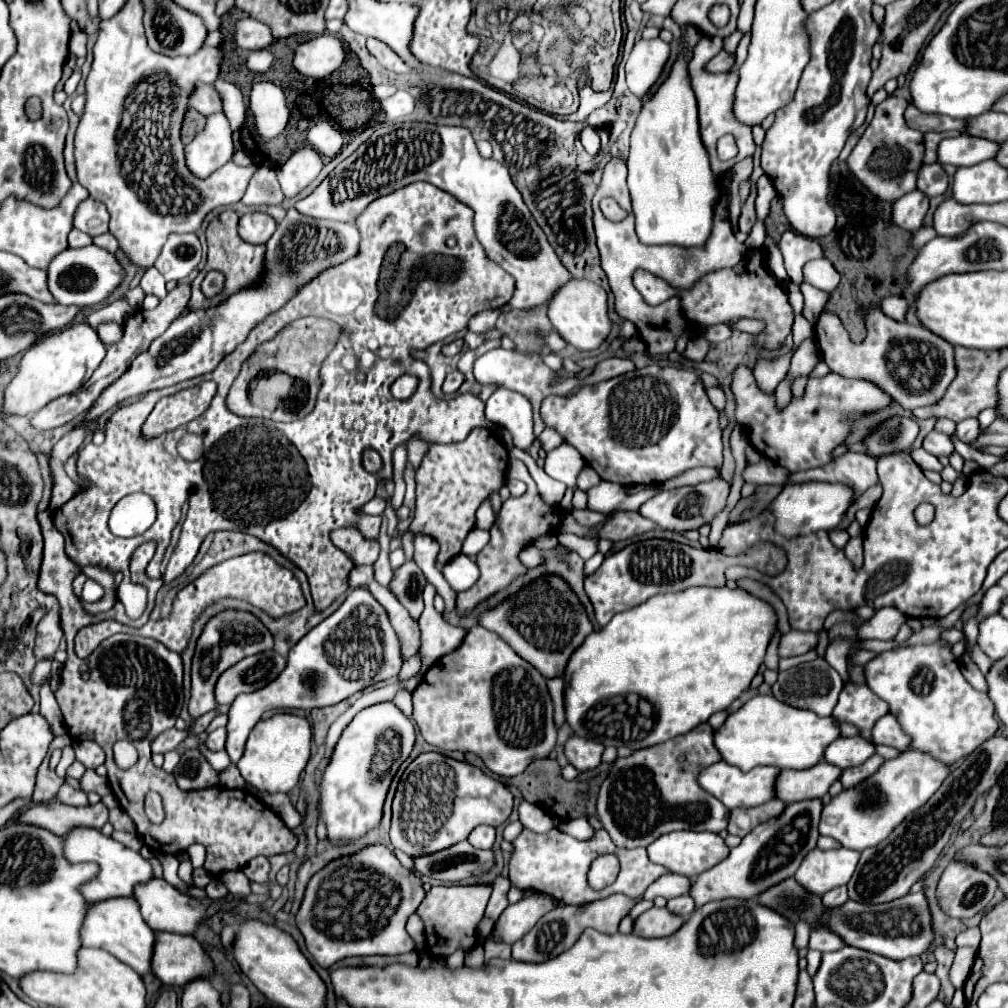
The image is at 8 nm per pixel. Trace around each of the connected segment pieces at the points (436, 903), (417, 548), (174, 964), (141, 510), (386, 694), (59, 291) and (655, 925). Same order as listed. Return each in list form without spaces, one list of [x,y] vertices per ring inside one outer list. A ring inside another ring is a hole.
[[[472,884],[472,886],[432,886],[432,890],[422,900],[418,914],[426,924],[428,950],[434,956],[450,956],[458,946],[466,950],[476,944],[476,928],[484,916],[492,886]]]
[[[424,534],[414,536],[414,562],[424,572],[426,580],[443,597],[445,601],[445,613],[447,613],[455,609],[457,593],[450,588],[448,582],[444,580],[442,572],[436,568],[436,552],[438,552],[436,540],[432,540],[432,538],[424,536]]]
[[[154,932],[152,974],[170,986],[184,986],[186,982],[212,974],[212,962],[192,936]]]
[[[128,494],[112,510],[108,525],[112,534],[130,538],[144,534],[156,520],[156,506],[148,494]]]
[[[394,682],[394,684],[388,684],[388,686],[384,686],[384,688],[376,688],[376,690],[366,692],[366,694],[364,694],[360,700],[356,700],[356,704],[342,716],[342,720],[352,720],[358,710],[362,710],[362,708],[366,708],[366,706],[370,706],[370,704],[378,704],[378,702],[392,700],[394,694],[396,694],[400,688],[402,688],[402,686]]]
[[[90,244],[84,248],[68,248],[52,258],[48,264],[48,290],[58,304],[76,304],[88,306],[102,302],[124,278],[120,264],[114,260],[114,254]]]
[[[650,908],[634,922],[634,934],[642,938],[664,938],[674,934],[684,924],[684,918],[672,914],[668,908]]]

